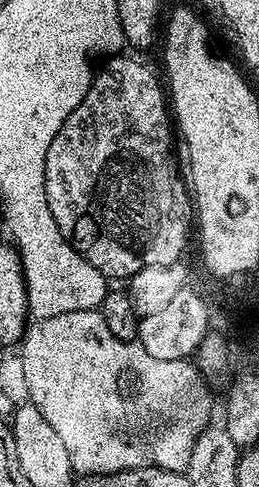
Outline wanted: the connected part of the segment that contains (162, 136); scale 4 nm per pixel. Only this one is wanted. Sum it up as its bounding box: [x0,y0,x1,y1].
[45,55,195,279]

